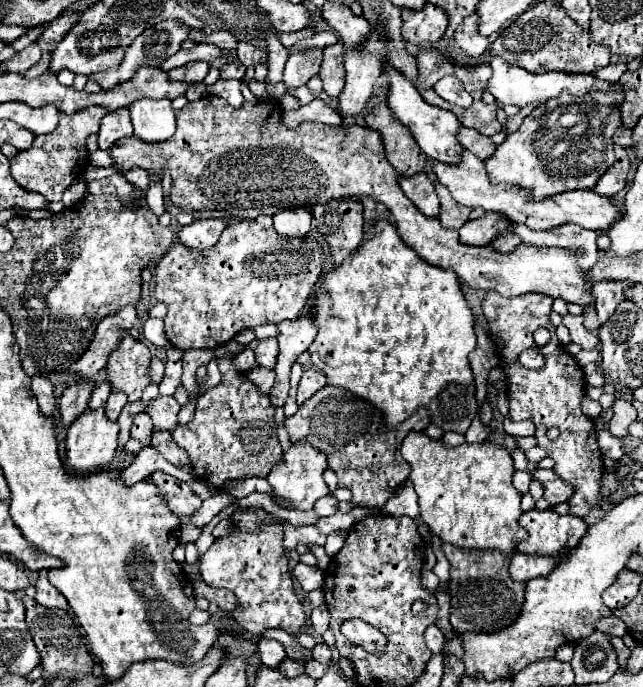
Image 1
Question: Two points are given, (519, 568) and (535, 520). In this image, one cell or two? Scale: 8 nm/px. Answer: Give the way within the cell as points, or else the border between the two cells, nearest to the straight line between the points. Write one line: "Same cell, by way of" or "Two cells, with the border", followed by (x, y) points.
Two cells, with the border (517, 552), (530, 555), (543, 555), (549, 558), (560, 558), (564, 553), (568, 552)

